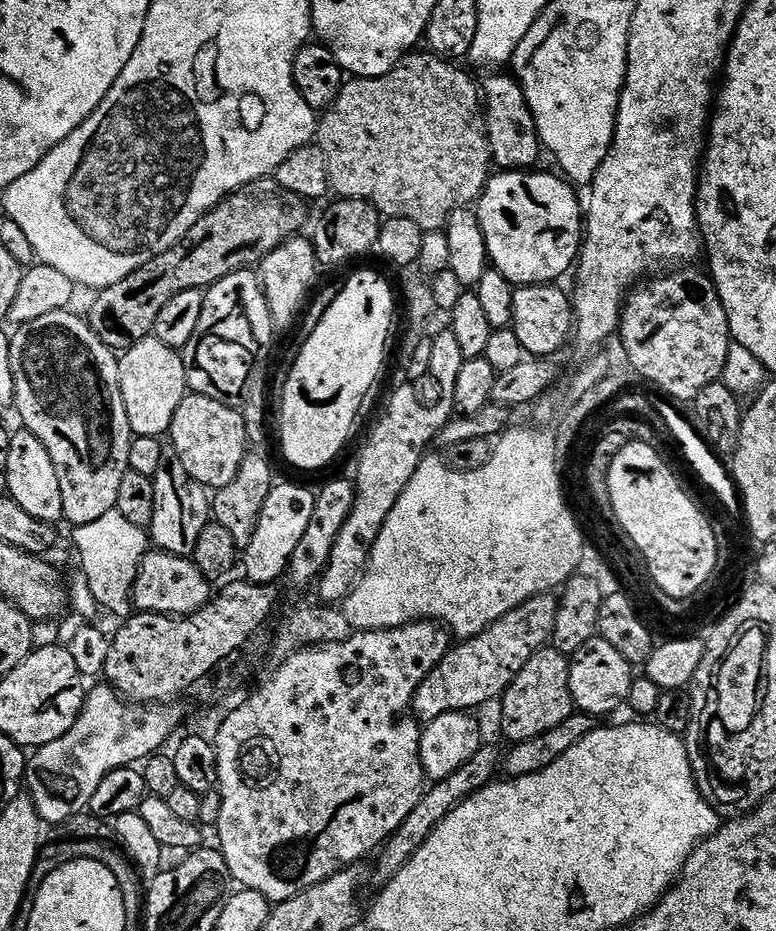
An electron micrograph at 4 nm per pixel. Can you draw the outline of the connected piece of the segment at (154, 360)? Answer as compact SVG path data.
M159 338L144 340L136 344L128 353L123 353L121 370L122 386L126 398L126 414L130 414L130 426L133 437L163 437L171 429L174 418L178 414L178 406L182 406L184 397L189 395L188 364L175 348L166 346Z

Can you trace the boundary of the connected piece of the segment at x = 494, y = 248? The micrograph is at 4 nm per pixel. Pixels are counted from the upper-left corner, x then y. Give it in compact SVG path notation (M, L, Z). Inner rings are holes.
M521 170L521 171L501 171L499 174L493 175L489 179L488 187L485 189L484 198L479 199L476 204L479 228L483 234L485 246L488 248L489 261L500 271L505 278L512 283L513 286L522 284L550 284L559 281L559 276L564 276L568 271L573 271L574 265L577 263L580 249L582 247L582 237L586 232L586 224L582 219L582 206L580 210L580 202L576 198L576 192L564 180L559 180L556 176L551 176L548 172L536 172L537 170Z

